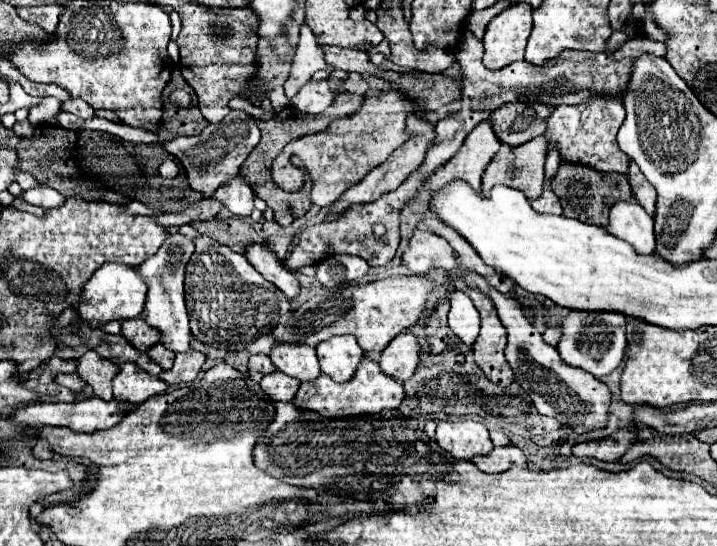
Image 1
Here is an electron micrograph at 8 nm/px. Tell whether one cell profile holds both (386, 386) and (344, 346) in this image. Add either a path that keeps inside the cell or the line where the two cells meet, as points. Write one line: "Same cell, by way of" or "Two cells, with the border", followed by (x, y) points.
Two cells, with the border (321, 373), (329, 375), (337, 382), (349, 381), (354, 376), (359, 362), (365, 355)

